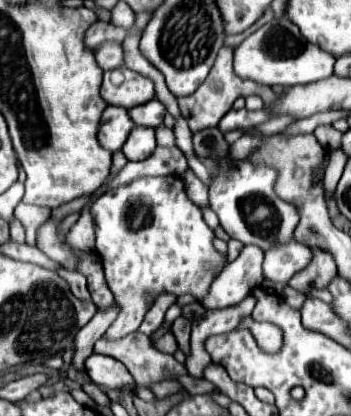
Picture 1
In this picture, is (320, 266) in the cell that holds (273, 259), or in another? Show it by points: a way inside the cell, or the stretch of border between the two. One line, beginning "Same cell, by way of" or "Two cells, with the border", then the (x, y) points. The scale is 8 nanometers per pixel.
Two cells, with the border (289, 285), (289, 281), (299, 271), (305, 270), (310, 265), (311, 259), (313, 258), (313, 251)

